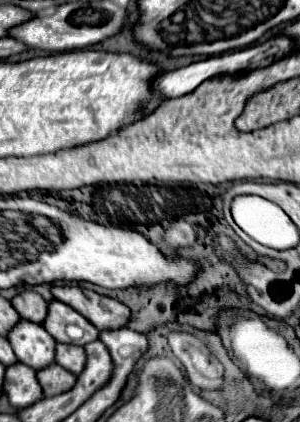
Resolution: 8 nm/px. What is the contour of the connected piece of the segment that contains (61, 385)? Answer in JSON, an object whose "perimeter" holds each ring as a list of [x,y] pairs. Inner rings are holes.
{"perimeter":[[[53,363],[51,367],[45,367],[43,371],[39,371],[37,373],[37,379],[39,379],[39,385],[41,385],[45,397],[53,397],[53,395],[65,393],[77,381],[75,375],[71,375],[67,369],[59,367],[57,363]]]}

